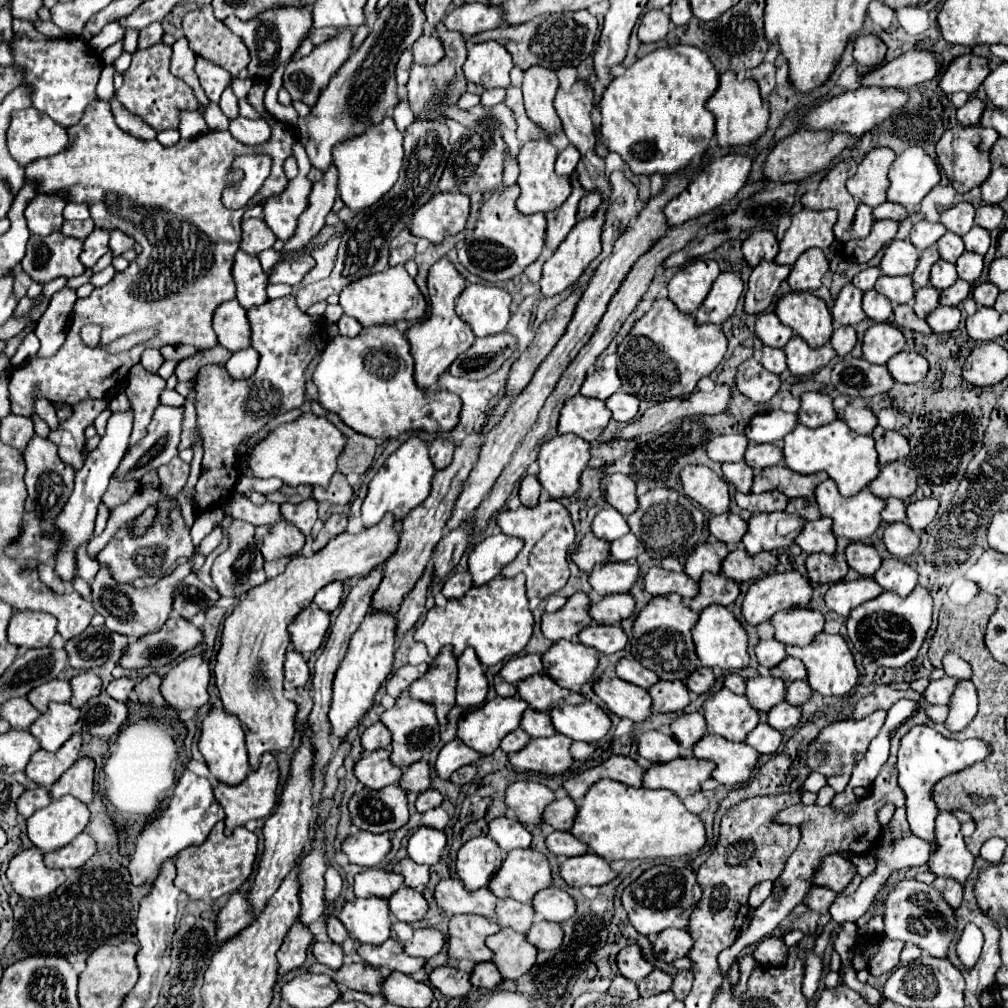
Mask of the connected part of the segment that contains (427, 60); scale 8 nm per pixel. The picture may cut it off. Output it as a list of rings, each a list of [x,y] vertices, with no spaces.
[[[422,34],[412,46],[416,64],[436,64],[444,56],[442,42],[432,34]]]

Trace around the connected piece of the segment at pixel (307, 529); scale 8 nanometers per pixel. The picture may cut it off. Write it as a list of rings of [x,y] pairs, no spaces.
[[[308,498],[300,504],[282,504],[280,514],[286,522],[294,524],[304,536],[310,536],[312,526],[318,518],[318,502],[314,498]]]

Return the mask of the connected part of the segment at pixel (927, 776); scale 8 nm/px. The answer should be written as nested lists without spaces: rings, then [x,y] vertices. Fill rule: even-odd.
[[[920,724],[912,726],[910,732],[900,740],[898,750],[898,784],[906,794],[906,810],[908,810],[908,824],[914,836],[926,840],[936,852],[936,840],[934,840],[934,822],[938,816],[938,806],[934,802],[934,786],[950,774],[956,774],[964,768],[970,768],[978,762],[984,762],[992,754],[992,748],[988,742],[980,738],[970,738],[964,742],[944,738],[934,728]]]

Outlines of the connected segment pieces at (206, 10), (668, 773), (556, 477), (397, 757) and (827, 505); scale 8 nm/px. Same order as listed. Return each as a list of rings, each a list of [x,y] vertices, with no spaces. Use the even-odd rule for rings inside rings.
[[[210,4],[188,12],[182,18],[182,32],[190,38],[194,52],[216,52],[220,64],[232,64],[232,74],[248,66],[248,48],[220,20],[214,18]]]
[[[694,756],[676,758],[668,764],[658,764],[646,770],[644,786],[646,788],[666,788],[672,790],[680,800],[690,794],[700,792],[702,782],[712,778],[716,764],[710,760],[700,760]]]
[[[556,436],[542,444],[538,480],[550,498],[570,498],[580,490],[580,476],[590,462],[590,444],[580,436]]]
[[[404,692],[394,708],[386,710],[380,720],[384,722],[386,728],[390,728],[392,732],[392,756],[390,760],[400,766],[402,770],[406,770],[410,764],[422,760],[422,758],[428,758],[430,750],[438,744],[438,720],[436,720],[436,714],[434,714],[434,708],[432,704],[424,704],[420,700],[412,700],[408,696],[408,692]]]
[[[830,478],[824,484],[820,484],[820,488],[816,488],[816,502],[820,506],[822,516],[828,516],[828,518],[834,520],[834,524],[832,524],[834,534],[844,536],[844,538],[848,538],[852,542],[858,542],[858,540],[864,540],[868,536],[872,536],[876,532],[876,528],[880,526],[880,522],[882,522],[880,512],[886,508],[886,502],[872,496],[872,492],[868,492],[868,490],[862,490],[852,498],[844,498],[838,492],[836,482],[830,480]]]

